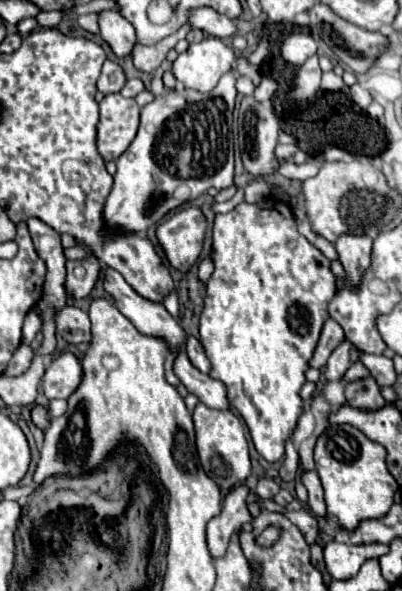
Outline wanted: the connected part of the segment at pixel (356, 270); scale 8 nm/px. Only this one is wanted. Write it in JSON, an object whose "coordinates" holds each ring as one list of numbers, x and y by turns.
{"coordinates":[[342,234,336,244,338,260,342,262,348,282,356,288,358,282,362,280,364,270,370,266,370,250,372,250,372,238,370,236,352,236,352,234]]}

